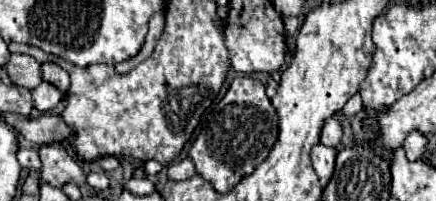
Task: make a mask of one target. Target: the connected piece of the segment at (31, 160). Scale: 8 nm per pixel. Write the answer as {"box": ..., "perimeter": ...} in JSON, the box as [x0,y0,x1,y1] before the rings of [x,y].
{"box":[18,147,40,173],"perimeter":[[[20,147],[18,161],[22,167],[26,167],[32,173],[40,173],[40,157],[34,147]]]}

